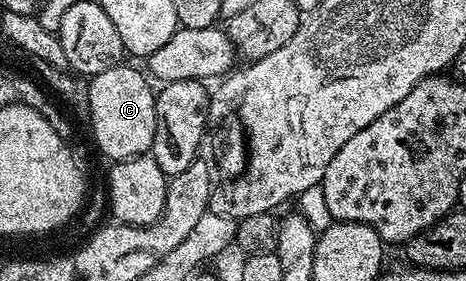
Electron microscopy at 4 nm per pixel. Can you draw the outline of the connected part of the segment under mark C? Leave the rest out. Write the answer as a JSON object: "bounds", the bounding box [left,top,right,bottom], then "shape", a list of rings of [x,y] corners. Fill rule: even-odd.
{"bounds":[87,62,157,162],"shape":[[[125,62],[116,64],[111,70],[103,70],[88,81],[90,114],[87,124],[93,127],[93,140],[109,162],[146,155],[152,149],[155,138],[157,97],[155,88],[152,88],[154,85],[142,69],[141,73],[139,69],[128,68],[127,65]]]}

